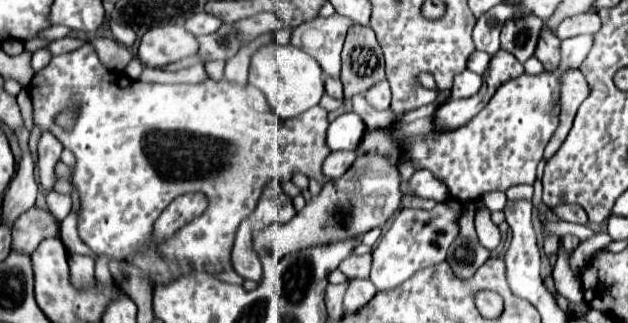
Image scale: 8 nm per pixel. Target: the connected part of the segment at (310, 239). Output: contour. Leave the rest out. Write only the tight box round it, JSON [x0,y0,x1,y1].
[253,153,403,257]

